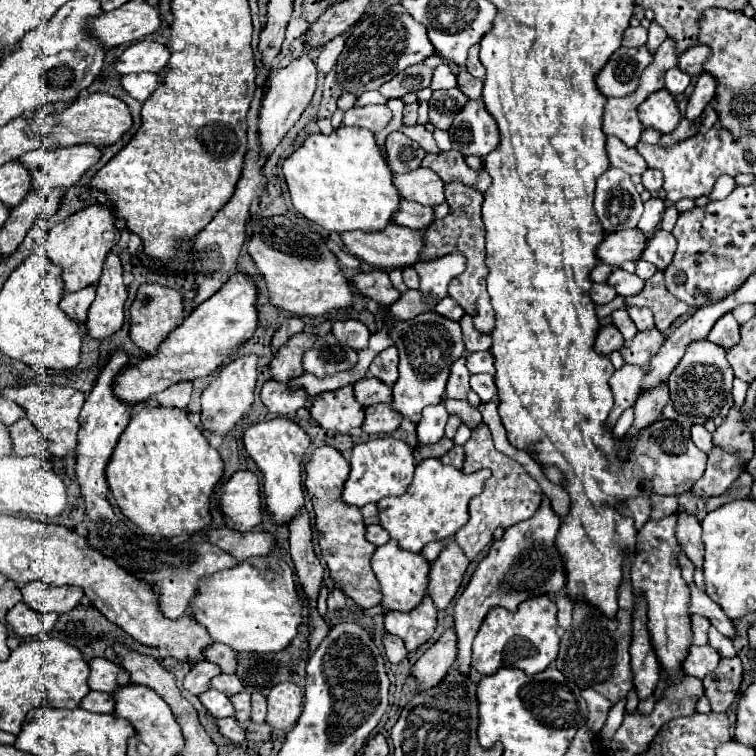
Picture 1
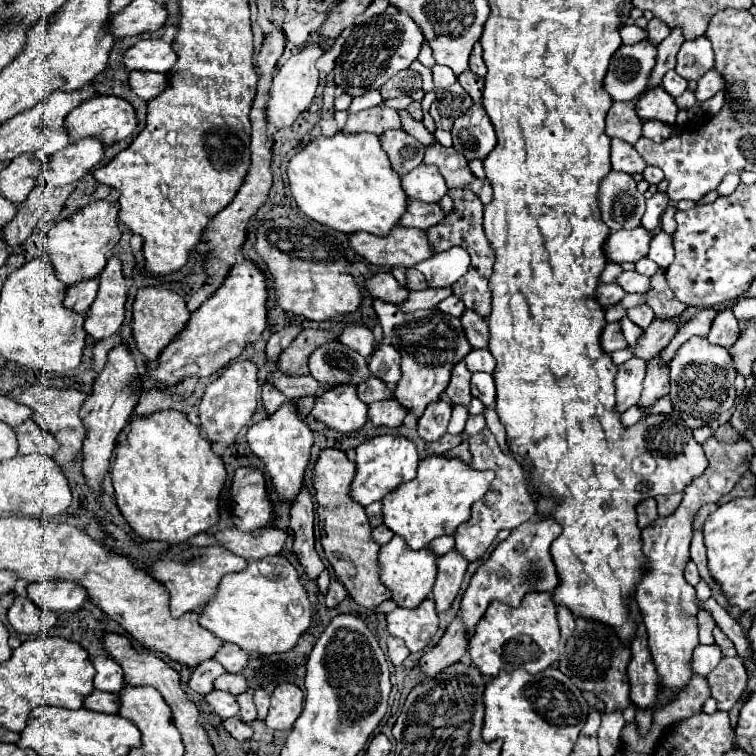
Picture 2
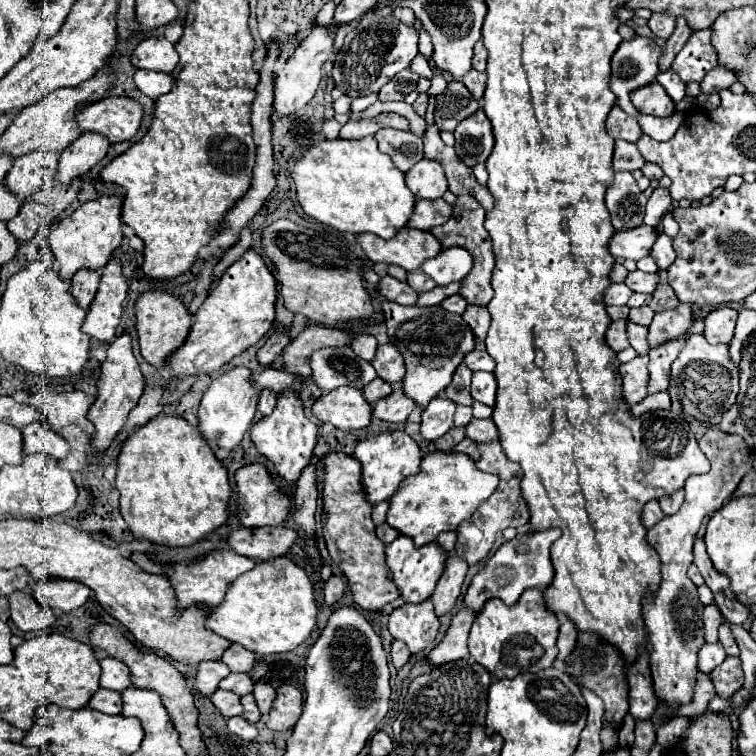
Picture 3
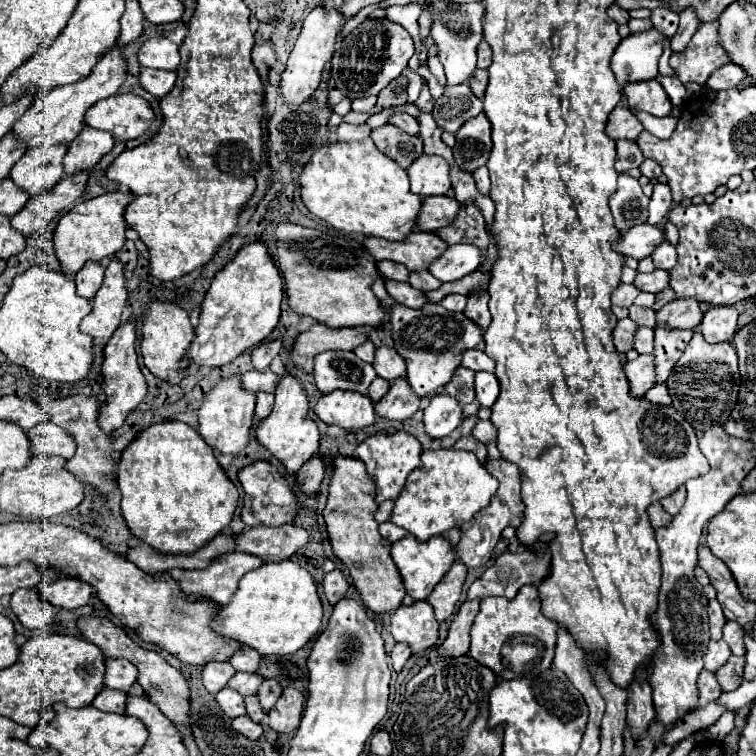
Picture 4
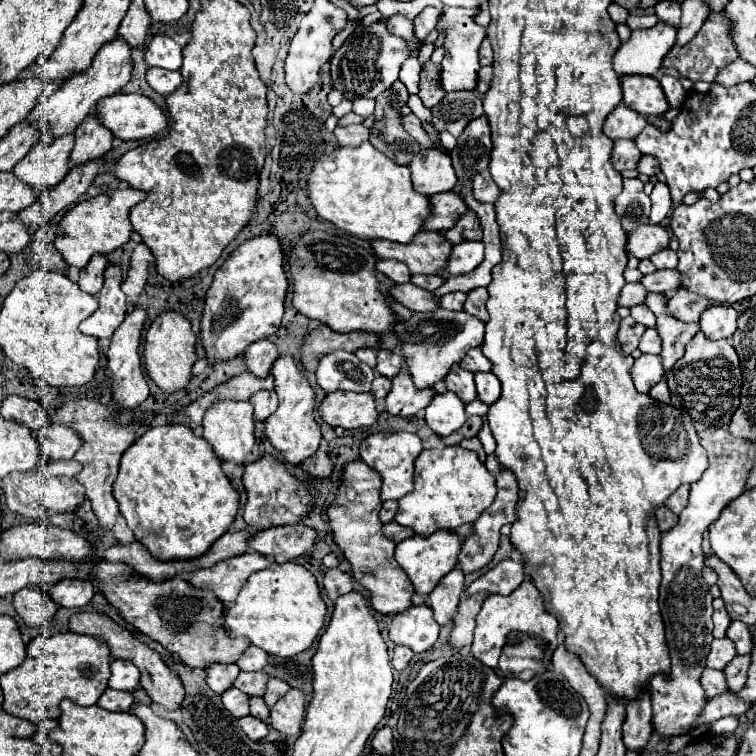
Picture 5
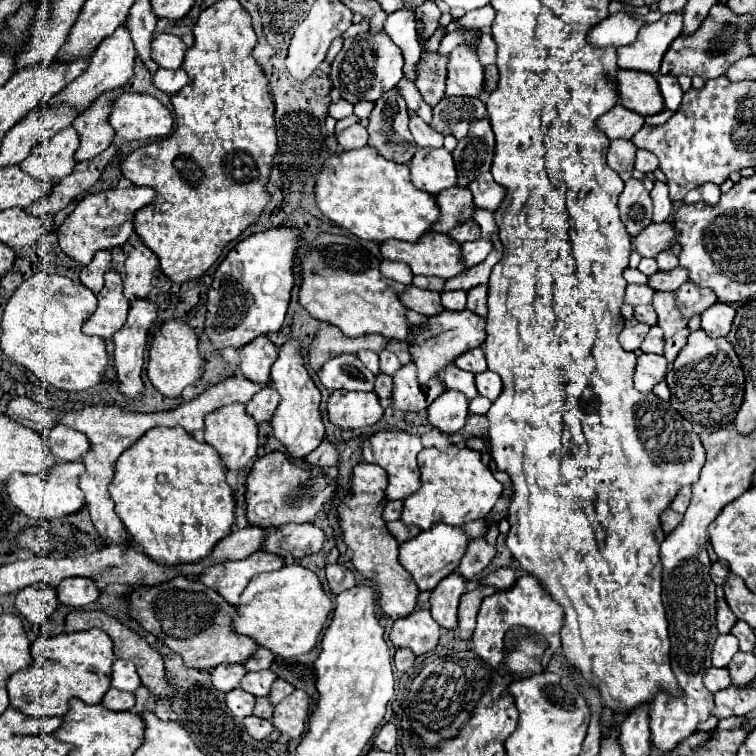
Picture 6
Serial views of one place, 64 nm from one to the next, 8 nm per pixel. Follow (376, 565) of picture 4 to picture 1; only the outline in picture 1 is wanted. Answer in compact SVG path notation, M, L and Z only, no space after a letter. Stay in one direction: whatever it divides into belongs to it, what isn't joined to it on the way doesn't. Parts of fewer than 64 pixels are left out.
M320 446L312 452L306 464L306 490L314 504L314 514L316 514L314 524L318 530L318 544L320 544L322 558L326 560L326 566L330 570L330 578L360 608L372 608L382 600L380 584L370 566L370 558L376 546L370 544L364 536L366 526L362 522L360 510L346 506L340 498L348 472L350 472L350 464L336 448Z

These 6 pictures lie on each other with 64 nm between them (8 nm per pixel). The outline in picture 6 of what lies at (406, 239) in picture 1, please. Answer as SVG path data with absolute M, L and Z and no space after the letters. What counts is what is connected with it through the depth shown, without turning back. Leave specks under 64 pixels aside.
M430 230L416 244L404 244L388 240L380 244L380 254L384 260L400 260L412 268L412 274L454 278L464 272L460 264L460 244L448 234L436 234Z

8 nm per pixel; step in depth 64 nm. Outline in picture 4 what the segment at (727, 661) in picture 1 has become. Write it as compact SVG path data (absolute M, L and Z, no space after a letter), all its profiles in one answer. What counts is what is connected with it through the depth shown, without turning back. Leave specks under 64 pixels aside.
M730 656L728 662L716 670L716 680L720 682L722 692L736 690L742 684L742 670L744 670L744 656Z

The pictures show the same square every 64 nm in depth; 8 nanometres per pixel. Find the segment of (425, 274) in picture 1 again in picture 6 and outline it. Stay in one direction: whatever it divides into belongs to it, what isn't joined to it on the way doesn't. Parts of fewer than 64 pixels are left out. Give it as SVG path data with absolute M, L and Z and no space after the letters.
M476 240L476 242L464 242L462 244L462 252L464 252L464 268L476 266L480 262L484 262L484 258L488 256L488 252L492 250L492 242L490 240Z

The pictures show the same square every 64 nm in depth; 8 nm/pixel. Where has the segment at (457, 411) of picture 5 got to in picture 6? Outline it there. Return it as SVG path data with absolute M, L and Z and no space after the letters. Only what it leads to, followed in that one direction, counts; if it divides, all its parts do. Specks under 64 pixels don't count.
M446 390L428 408L428 422L444 434L458 432L468 418L468 400L464 394Z

